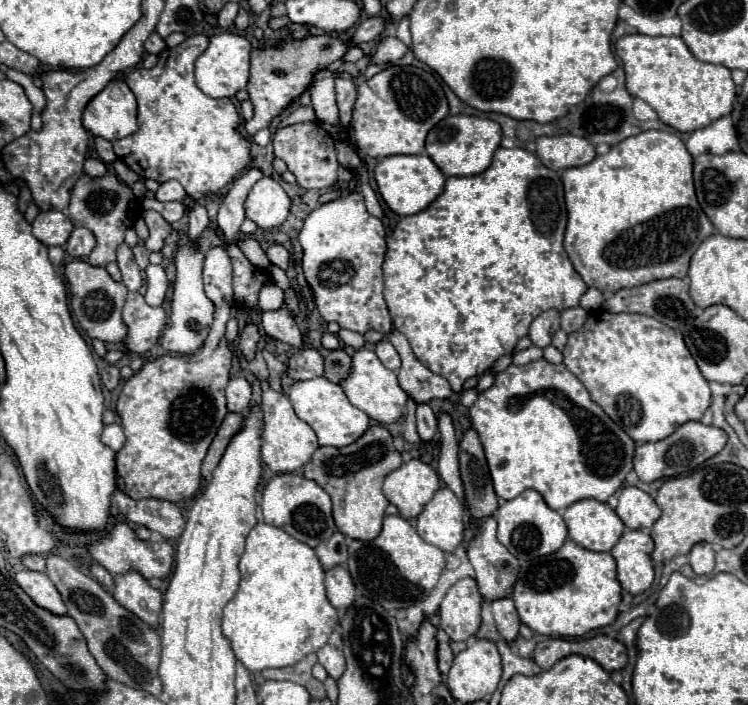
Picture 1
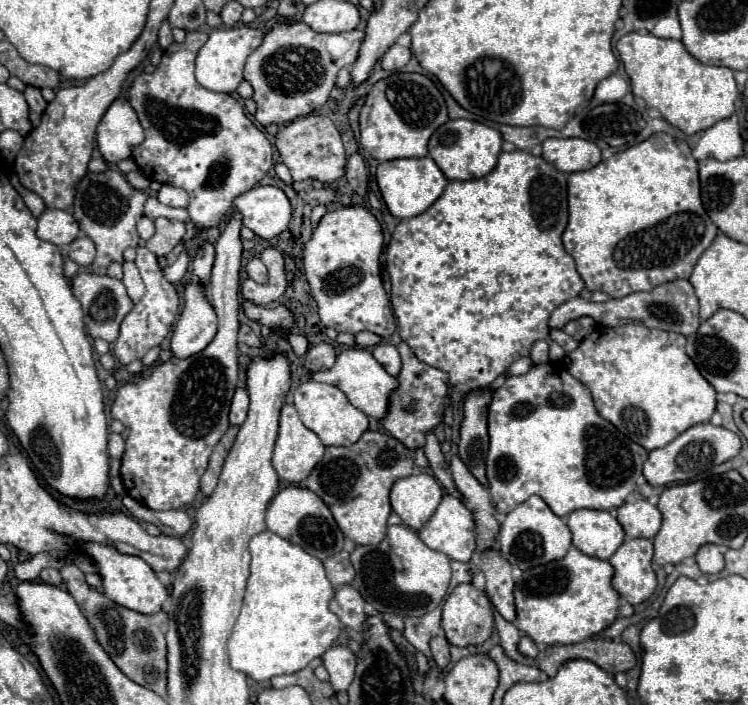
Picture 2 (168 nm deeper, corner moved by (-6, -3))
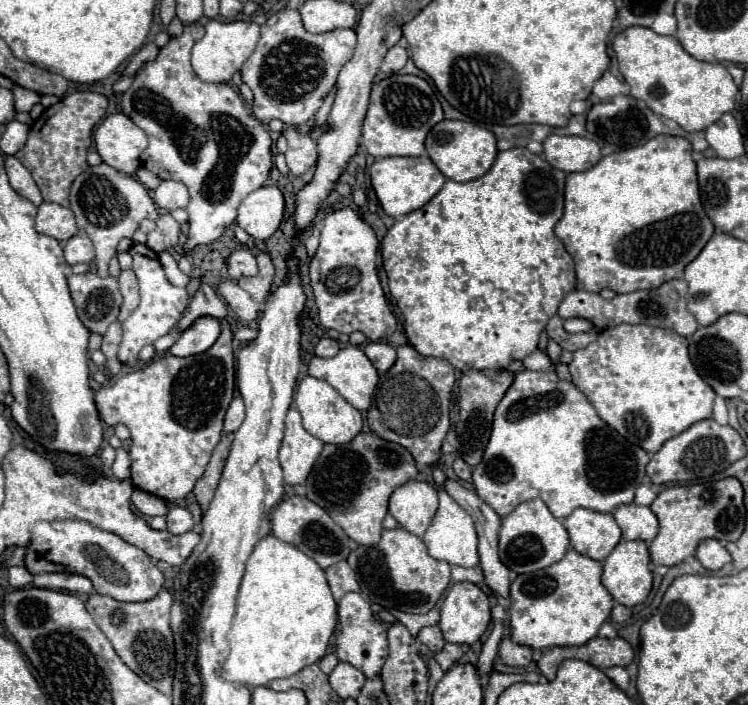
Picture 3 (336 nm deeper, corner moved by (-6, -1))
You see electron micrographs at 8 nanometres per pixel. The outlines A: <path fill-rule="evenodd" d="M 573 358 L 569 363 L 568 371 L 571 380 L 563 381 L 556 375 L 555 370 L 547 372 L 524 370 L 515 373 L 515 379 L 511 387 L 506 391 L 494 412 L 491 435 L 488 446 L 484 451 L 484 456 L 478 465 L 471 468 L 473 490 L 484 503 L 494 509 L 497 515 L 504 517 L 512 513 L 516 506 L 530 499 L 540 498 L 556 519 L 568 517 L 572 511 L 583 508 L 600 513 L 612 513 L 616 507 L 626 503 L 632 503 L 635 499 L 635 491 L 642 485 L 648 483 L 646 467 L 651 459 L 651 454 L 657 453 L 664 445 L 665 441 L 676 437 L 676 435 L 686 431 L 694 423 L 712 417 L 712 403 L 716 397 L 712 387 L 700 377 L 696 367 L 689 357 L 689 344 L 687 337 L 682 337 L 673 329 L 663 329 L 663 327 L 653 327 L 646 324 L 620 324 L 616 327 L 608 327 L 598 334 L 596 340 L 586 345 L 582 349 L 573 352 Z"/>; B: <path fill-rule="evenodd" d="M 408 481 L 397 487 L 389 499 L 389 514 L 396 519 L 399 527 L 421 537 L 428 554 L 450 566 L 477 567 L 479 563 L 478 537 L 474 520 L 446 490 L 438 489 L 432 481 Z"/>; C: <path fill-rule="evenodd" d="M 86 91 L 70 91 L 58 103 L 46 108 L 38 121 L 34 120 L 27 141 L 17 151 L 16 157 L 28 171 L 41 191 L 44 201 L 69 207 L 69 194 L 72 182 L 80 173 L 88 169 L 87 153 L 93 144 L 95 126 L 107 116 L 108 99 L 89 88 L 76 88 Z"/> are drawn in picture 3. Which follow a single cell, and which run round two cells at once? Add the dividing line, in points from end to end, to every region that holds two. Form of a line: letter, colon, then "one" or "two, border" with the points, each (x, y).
A: two, border (571, 380), (607, 424), (630, 442), (638, 444), (649, 455)
B: two, border (438, 489), (438, 506), (422, 537)
C: one

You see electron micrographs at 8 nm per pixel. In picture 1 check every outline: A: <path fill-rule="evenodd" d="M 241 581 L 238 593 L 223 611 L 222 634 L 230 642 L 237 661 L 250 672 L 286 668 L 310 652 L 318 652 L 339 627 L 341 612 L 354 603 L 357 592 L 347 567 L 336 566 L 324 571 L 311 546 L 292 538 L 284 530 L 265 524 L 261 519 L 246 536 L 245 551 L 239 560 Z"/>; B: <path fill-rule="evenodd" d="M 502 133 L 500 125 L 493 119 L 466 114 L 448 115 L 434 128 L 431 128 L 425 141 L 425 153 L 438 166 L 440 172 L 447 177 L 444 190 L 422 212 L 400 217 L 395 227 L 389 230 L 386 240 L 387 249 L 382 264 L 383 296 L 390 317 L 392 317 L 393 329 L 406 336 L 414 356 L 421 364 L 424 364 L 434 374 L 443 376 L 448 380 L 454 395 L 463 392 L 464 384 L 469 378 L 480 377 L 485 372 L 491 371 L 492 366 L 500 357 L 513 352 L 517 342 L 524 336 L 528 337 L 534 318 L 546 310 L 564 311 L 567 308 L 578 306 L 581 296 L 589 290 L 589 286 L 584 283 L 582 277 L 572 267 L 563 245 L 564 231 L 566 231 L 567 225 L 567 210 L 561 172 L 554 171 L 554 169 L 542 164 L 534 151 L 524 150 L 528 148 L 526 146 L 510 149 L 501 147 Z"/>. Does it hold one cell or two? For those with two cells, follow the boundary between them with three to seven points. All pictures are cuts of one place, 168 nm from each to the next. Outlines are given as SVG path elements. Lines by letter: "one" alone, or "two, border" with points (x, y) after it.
A: two, border (325, 571), (323, 580), (325, 595), (340, 610)
B: two, border (500, 147), (493, 152), (489, 166), (479, 173), (447, 177)

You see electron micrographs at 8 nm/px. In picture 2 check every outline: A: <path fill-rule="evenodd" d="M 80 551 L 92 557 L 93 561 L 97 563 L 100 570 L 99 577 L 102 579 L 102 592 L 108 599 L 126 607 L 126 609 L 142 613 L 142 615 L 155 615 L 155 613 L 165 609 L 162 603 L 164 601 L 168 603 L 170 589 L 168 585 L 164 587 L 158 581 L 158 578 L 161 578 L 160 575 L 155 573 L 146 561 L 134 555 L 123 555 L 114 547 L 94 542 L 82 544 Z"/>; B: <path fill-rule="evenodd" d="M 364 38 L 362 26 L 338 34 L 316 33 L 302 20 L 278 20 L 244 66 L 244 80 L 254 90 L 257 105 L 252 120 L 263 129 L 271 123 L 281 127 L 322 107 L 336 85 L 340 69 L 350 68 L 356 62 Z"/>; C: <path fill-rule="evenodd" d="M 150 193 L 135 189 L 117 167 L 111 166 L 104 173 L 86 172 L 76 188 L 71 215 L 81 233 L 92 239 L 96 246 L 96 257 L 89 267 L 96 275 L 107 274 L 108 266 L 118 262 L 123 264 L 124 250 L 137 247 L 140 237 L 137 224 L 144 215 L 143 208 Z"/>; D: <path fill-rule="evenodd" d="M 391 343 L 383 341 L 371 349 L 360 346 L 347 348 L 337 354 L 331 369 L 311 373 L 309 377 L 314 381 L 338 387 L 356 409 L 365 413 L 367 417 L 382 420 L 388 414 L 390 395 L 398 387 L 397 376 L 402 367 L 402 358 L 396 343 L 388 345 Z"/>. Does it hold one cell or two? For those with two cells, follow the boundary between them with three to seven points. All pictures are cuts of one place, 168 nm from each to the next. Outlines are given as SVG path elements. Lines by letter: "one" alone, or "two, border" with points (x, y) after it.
A: one
B: one
C: one
D: two, border (370, 349), (374, 358), (390, 374), (396, 377)

